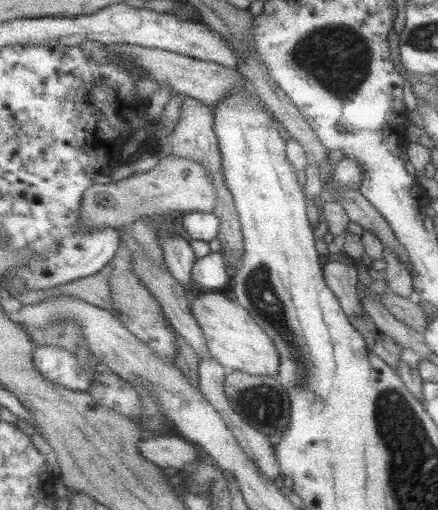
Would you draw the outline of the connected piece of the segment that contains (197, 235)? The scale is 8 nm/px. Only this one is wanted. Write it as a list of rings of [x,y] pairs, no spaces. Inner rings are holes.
[[[195,211],[180,216],[183,233],[190,239],[211,242],[218,238],[221,230],[221,219],[212,212]]]

